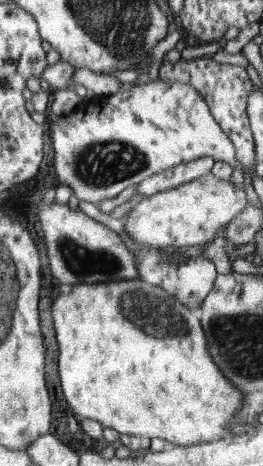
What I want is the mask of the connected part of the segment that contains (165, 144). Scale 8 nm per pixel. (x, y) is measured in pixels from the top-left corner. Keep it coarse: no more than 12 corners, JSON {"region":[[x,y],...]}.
{"region":[[189,83],[51,122],[60,185],[95,205],[236,145]]}

